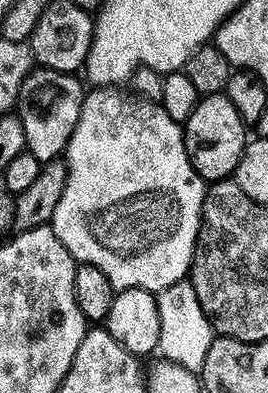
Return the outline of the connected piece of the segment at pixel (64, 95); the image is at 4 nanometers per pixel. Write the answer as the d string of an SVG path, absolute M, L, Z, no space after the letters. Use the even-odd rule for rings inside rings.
M35 67L33 72L26 75L22 83L22 95L16 105L16 114L24 126L24 138L26 139L25 151L43 162L57 160L65 153L68 142L72 138L72 130L76 130L76 122L80 122L81 103L73 100L75 77L69 72L57 72L51 68Z

